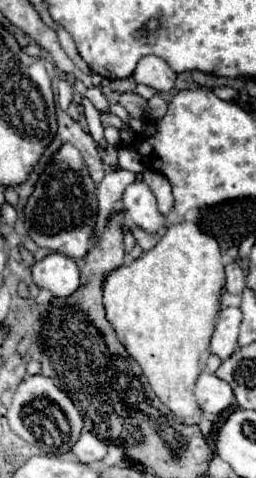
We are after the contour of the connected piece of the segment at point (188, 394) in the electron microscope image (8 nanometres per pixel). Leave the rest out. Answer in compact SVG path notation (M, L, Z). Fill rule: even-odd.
M179 222L165 228L157 244L139 258L113 270L103 286L103 304L107 320L117 332L119 342L127 348L131 358L141 366L157 398L167 404L175 416L185 424L199 424L197 402L193 396L195 380L207 364L209 340L219 312L219 296L225 284L225 266L221 248L211 234L205 234L195 222Z

